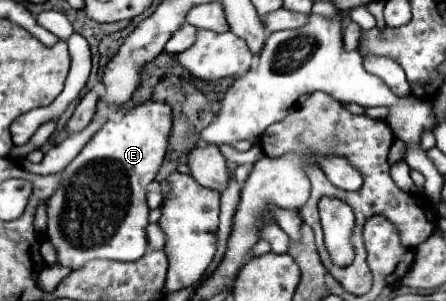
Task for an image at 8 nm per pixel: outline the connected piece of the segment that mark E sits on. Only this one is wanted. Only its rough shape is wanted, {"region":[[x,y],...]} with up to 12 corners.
{"region":[[170,105],[106,121],[62,171],[60,265],[146,253]]}

